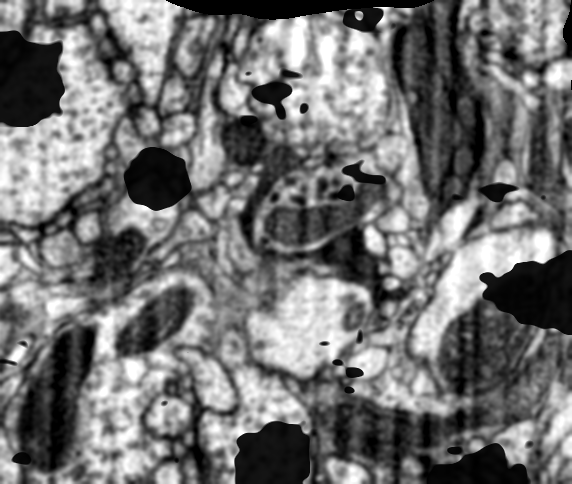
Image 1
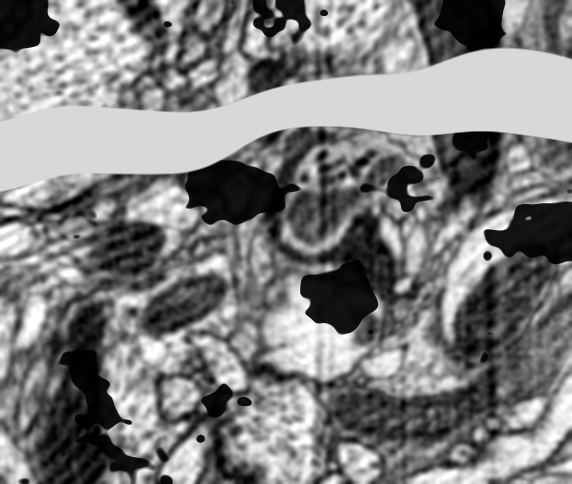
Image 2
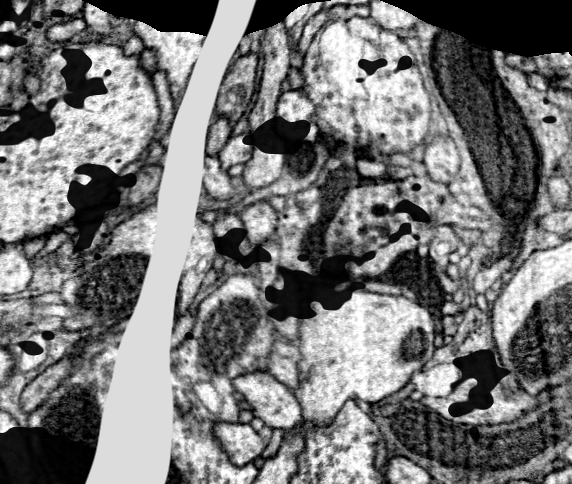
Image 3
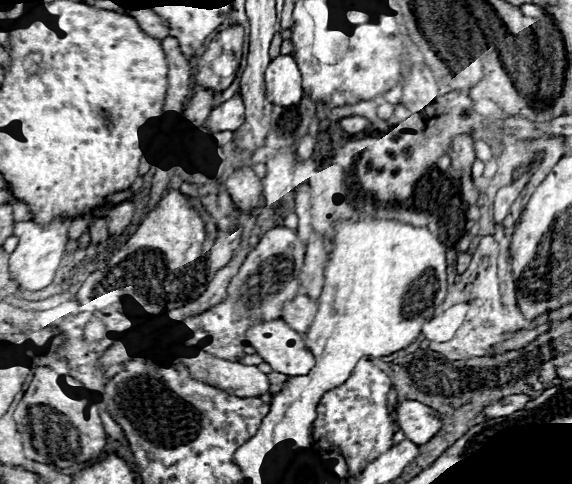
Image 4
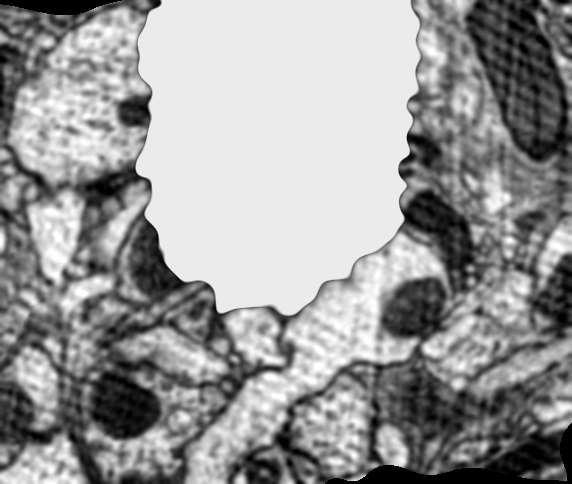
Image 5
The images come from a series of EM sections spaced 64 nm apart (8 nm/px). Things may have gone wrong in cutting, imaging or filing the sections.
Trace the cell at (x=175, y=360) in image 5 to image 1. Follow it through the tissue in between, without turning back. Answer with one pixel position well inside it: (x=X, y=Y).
(x=170, y=416)

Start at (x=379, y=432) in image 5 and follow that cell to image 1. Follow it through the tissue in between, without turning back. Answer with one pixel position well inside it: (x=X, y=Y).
(x=351, y=482)

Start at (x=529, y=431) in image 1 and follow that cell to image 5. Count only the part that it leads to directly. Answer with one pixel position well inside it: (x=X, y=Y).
(x=548, y=413)

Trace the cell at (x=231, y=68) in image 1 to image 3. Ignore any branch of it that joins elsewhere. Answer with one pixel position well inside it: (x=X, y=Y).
(x=293, y=116)

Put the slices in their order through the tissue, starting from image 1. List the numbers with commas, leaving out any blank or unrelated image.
1, 2, 3, 4, 5

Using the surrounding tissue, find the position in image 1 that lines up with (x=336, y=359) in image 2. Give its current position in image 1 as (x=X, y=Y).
(x=321, y=353)

